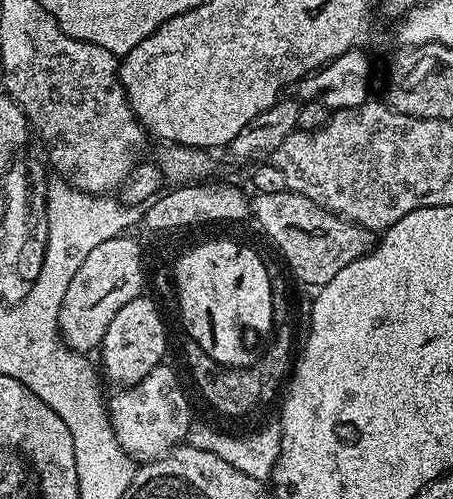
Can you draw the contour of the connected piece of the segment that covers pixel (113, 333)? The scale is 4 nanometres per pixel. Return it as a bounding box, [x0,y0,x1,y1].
[99,294,165,386]

